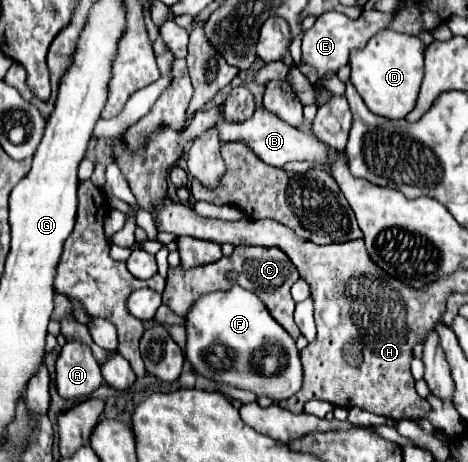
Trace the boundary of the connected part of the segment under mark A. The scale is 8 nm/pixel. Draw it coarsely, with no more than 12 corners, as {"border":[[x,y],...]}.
{"border":[[68,341],[56,361],[60,397],[84,401],[102,385],[88,345]]}

